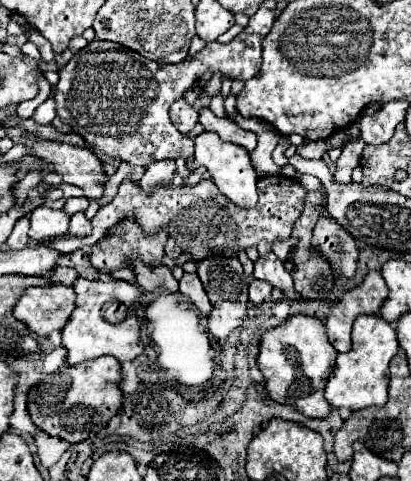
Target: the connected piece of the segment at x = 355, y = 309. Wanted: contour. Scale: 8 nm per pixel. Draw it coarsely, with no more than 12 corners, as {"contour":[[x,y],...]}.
{"contour":[[371,270],[327,316],[327,336],[337,352],[351,350],[351,326],[377,314],[389,288]]}

